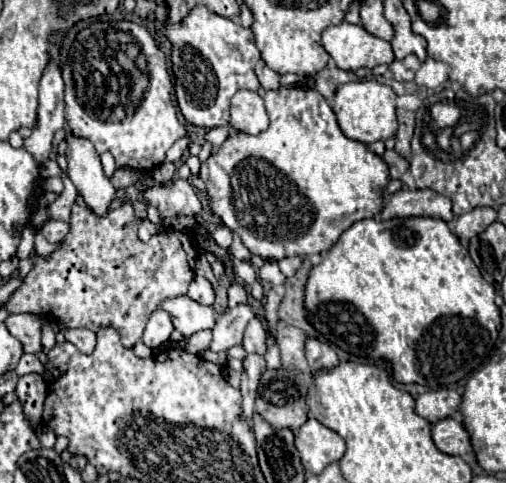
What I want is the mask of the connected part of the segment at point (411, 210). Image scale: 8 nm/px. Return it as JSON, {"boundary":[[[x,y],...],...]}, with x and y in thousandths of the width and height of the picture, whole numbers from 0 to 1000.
{"boundary":[[[791,391],[755,433],[755,453],[783,449],[866,449],[881,462],[897,453],[893,416],[854,391]]]}

